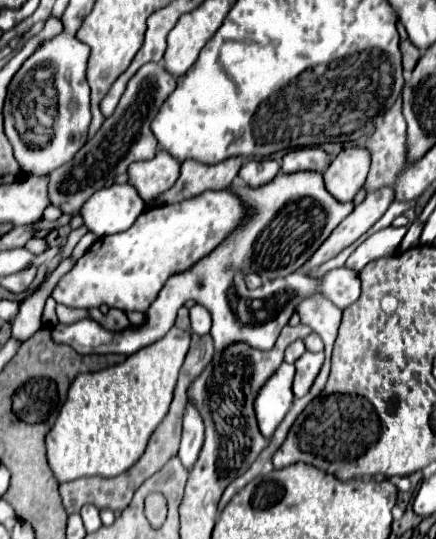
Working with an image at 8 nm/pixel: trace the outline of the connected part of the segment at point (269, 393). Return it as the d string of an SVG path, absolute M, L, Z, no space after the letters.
M282 363L274 377L270 377L262 391L254 399L254 413L260 433L270 439L274 429L280 425L294 400L292 383L295 375L293 364Z

